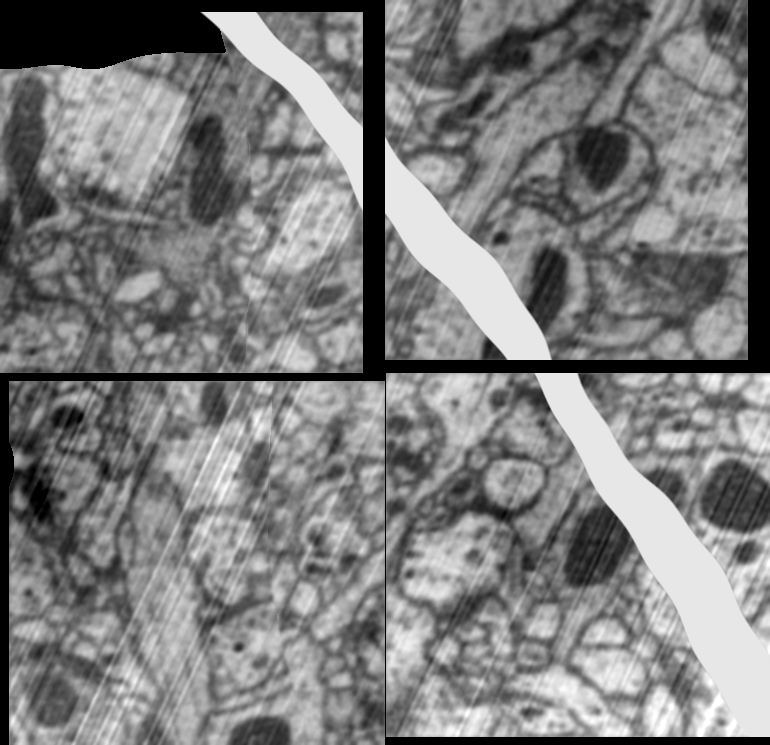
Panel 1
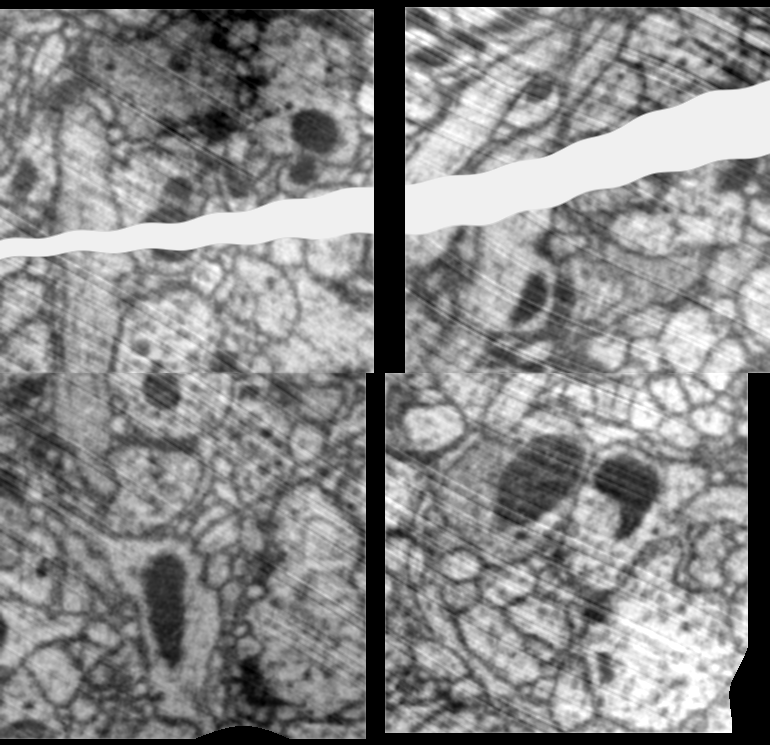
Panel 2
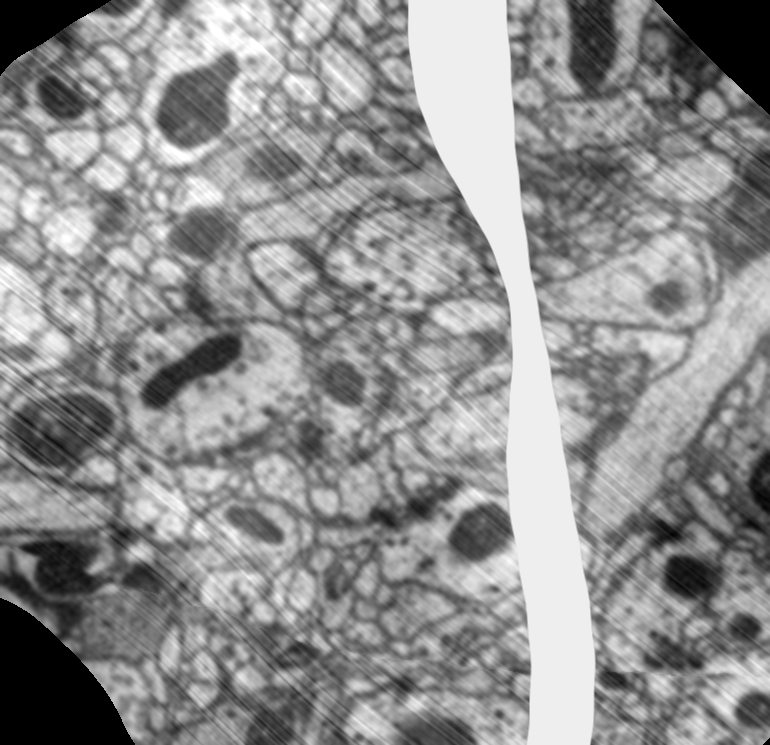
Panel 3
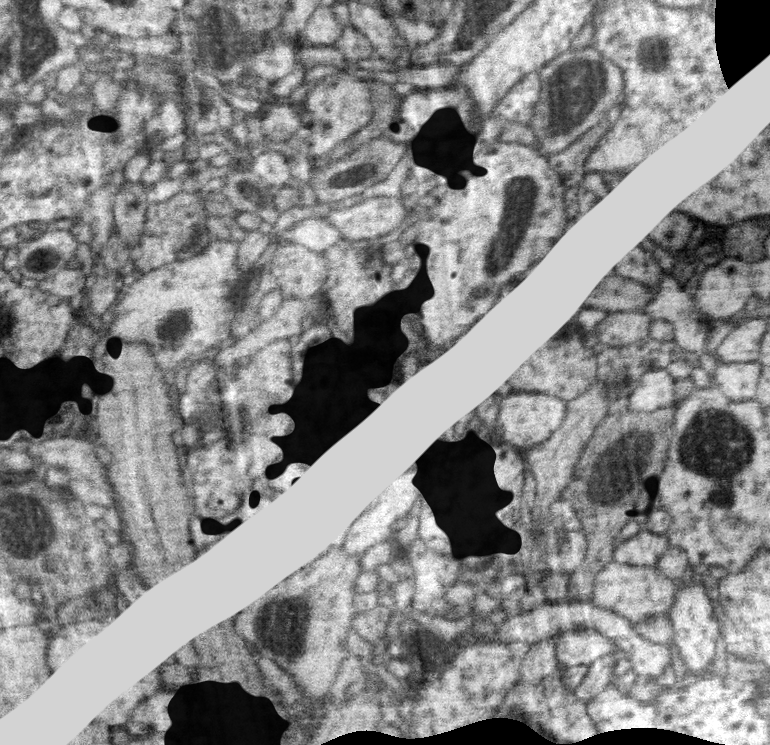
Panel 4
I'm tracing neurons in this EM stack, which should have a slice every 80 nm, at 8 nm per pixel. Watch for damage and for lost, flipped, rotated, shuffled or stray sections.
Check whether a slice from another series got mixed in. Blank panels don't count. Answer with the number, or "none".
none

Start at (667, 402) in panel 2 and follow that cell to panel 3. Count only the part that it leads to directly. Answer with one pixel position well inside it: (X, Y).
(114, 107)

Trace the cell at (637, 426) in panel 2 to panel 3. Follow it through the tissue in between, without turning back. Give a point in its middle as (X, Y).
(127, 141)

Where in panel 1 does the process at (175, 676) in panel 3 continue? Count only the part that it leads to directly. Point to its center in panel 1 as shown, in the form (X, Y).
(399, 110)

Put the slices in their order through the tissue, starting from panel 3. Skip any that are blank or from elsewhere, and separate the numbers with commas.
3, 4, 1, 2

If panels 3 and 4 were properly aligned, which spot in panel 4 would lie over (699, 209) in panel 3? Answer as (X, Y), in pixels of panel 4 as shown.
(328, 701)

